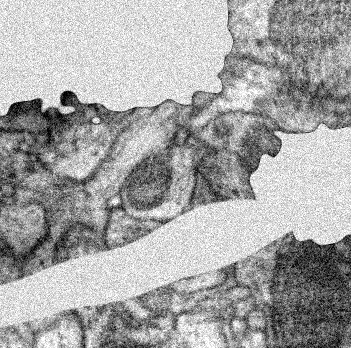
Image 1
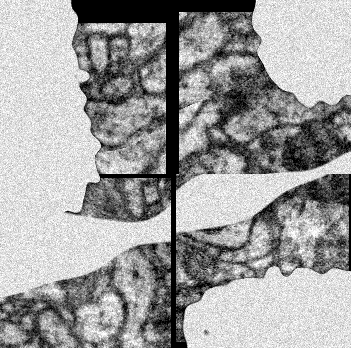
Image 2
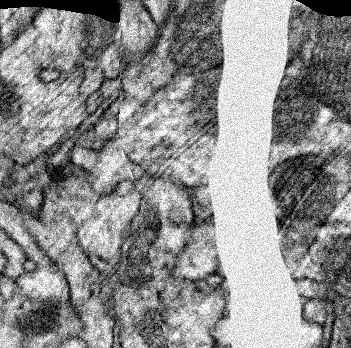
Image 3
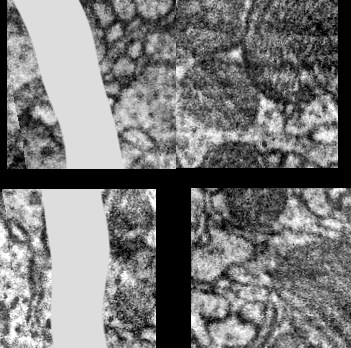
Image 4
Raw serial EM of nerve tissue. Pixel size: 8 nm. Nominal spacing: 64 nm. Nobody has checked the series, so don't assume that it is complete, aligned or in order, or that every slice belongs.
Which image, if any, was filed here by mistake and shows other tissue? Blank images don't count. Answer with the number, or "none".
none

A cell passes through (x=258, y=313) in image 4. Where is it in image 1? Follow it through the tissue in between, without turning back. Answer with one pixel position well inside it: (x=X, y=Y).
(x=257, y=321)

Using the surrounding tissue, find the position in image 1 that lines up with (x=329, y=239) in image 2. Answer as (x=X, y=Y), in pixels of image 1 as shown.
(x=285, y=262)

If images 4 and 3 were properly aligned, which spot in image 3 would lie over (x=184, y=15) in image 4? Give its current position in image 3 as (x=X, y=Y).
(x=182, y=33)

